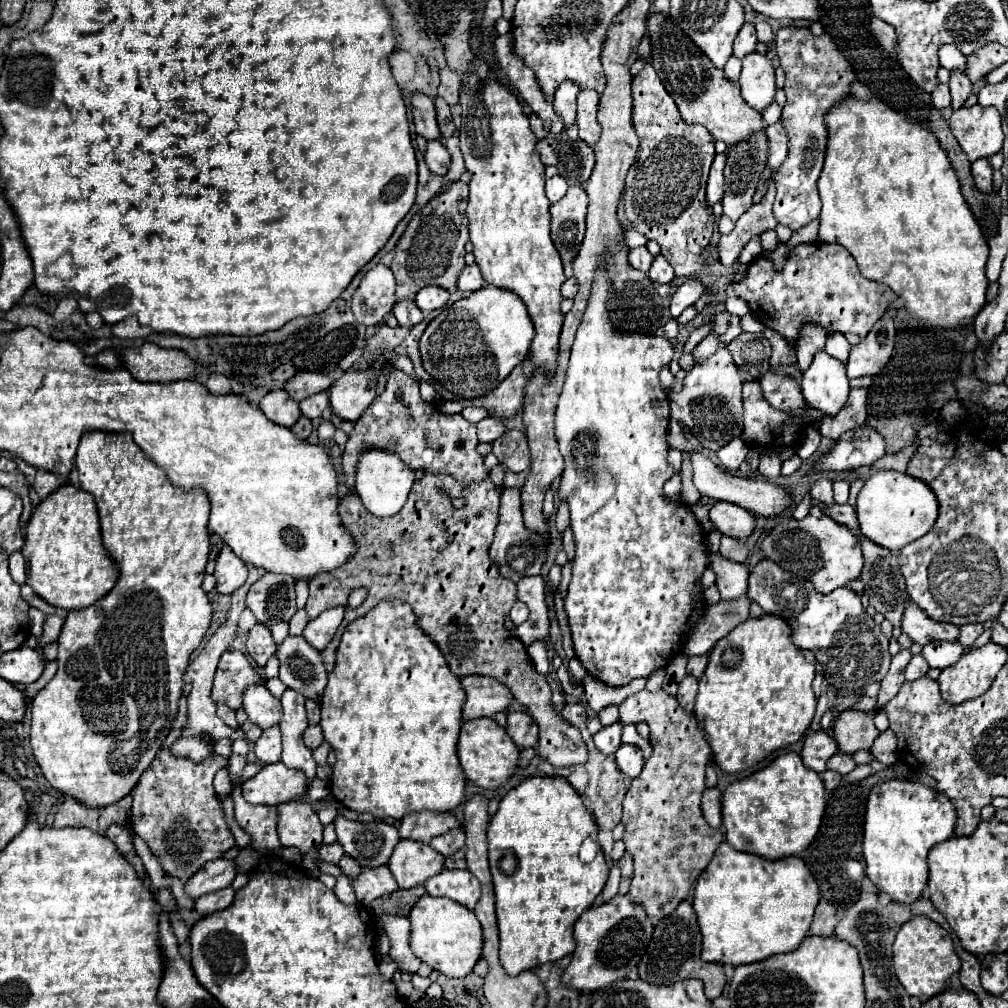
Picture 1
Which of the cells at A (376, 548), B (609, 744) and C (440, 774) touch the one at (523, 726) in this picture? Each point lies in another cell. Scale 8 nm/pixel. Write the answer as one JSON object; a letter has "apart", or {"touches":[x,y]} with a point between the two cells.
{"A":{"touches":[535,726]},"B":"apart","C":"apart"}

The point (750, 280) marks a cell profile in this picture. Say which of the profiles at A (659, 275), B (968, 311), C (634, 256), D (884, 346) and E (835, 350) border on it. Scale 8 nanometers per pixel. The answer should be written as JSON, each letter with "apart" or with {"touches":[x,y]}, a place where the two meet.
{"A":"apart","B":{"touches":[858,267]},"C":"apart","D":{"touches":[867,332]},"E":{"touches":[842,333]}}

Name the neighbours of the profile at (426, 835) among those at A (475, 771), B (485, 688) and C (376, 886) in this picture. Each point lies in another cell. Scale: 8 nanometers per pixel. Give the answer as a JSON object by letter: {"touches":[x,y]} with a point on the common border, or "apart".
{"A":"apart","B":"apart","C":"apart"}

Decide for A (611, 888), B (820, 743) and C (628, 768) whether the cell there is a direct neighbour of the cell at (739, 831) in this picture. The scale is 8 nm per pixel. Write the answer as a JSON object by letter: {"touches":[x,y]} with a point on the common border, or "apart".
{"A":"apart","B":{"touches":[807,766]},"C":"apart"}

